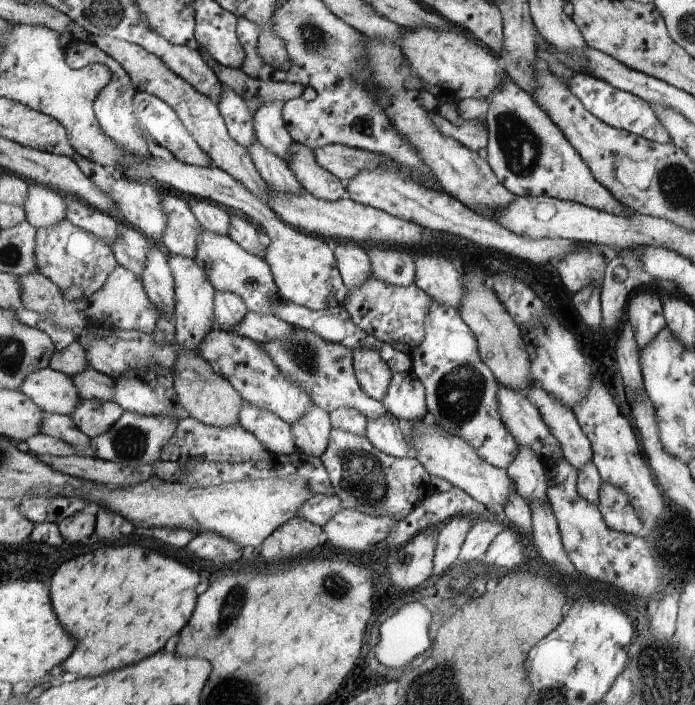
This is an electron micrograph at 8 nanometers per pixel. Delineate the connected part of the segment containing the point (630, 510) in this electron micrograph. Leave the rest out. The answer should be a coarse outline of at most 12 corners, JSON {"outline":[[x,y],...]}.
{"outline":[[603,482],[599,508],[605,522],[642,534],[644,520],[630,496]]}

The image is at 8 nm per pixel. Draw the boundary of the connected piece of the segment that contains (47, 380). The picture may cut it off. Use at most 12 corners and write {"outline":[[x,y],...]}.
{"outline":[[35,369],[19,389],[44,411],[72,416],[72,378]]}

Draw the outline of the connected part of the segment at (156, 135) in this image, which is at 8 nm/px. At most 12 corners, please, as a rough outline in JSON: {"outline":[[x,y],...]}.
{"outline":[[138,91],[139,124],[184,163],[213,165],[172,106]]}

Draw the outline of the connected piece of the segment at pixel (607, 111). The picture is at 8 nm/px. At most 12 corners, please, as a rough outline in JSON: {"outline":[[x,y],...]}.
{"outline":[[575,73],[570,91],[611,126],[672,142],[653,105]]}

